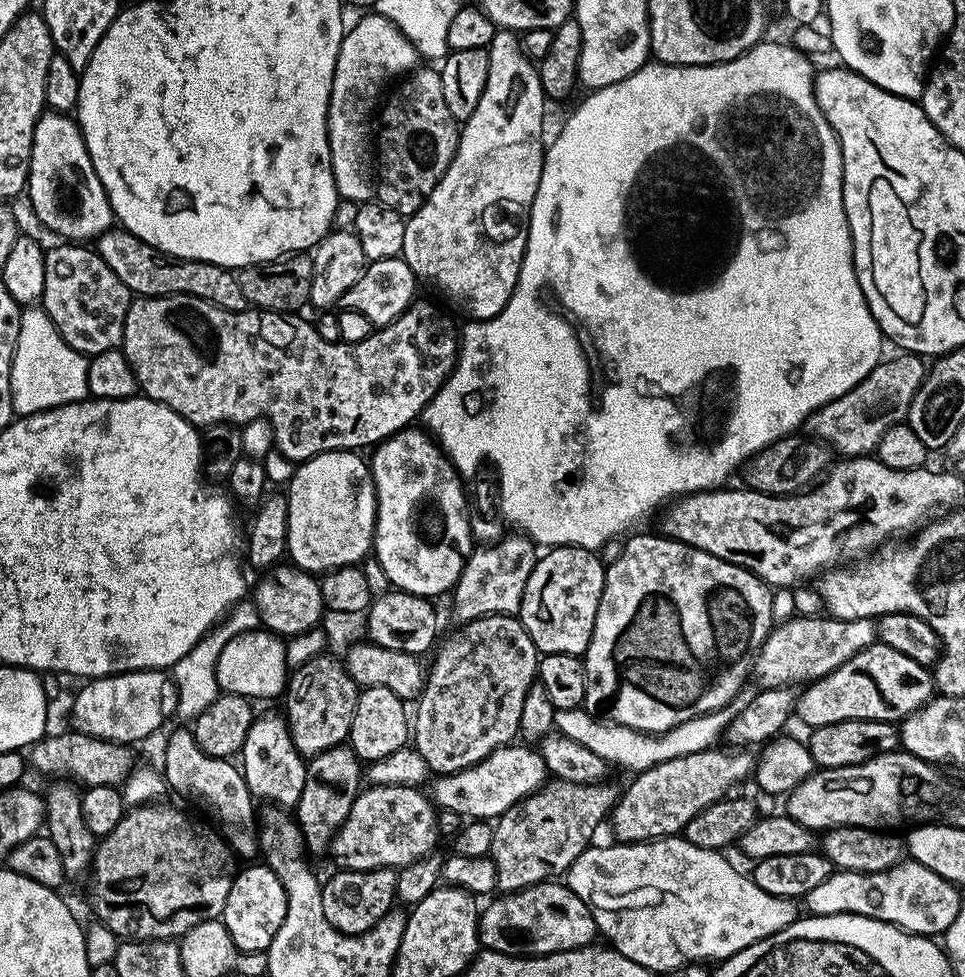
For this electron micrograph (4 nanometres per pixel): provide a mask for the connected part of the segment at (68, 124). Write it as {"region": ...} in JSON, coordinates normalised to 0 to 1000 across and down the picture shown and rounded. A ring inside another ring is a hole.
{"region":[[[47,113],[35,129],[27,202],[46,233],[66,248],[95,248],[117,232],[110,194],[93,166],[82,126],[74,118]]]}

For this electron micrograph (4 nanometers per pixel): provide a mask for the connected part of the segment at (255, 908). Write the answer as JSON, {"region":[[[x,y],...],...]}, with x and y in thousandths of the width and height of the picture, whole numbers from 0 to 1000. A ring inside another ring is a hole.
{"region":[[[273,882],[254,890],[242,901],[242,915],[236,918],[230,943],[240,957],[241,964],[250,975],[277,975],[280,964],[294,943],[293,928],[296,924],[294,909],[285,893]]]}

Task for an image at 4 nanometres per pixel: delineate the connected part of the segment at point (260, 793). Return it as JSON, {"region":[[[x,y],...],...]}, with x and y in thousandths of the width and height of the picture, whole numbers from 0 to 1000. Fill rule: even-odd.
{"region":[[[266,732],[255,751],[255,759],[251,767],[252,774],[252,794],[262,816],[266,820],[278,819],[274,821],[295,829],[306,828],[317,805],[319,783],[316,775],[312,774],[303,758],[303,747],[297,736],[293,732]]]}

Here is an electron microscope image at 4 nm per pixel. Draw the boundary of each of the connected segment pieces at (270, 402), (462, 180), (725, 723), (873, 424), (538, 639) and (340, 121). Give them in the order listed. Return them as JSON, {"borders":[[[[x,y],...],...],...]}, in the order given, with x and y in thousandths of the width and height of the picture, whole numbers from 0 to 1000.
{"borders":[[[[146,303],[138,306],[137,311],[131,317],[126,359],[139,379],[144,400],[153,408],[171,414],[176,420],[180,420],[207,440],[217,438],[219,434],[252,436],[264,429],[277,427],[283,436],[285,462],[287,464],[290,462],[296,470],[307,471],[306,473],[323,471],[335,463],[377,461],[373,459],[382,458],[381,460],[384,460],[387,456],[397,454],[402,447],[420,441],[426,435],[423,433],[430,426],[432,429],[438,423],[439,417],[447,411],[450,403],[464,390],[465,383],[473,378],[473,366],[477,363],[475,332],[473,336],[472,330],[462,320],[455,319],[450,312],[442,311],[438,305],[428,309],[408,330],[404,330],[398,336],[387,338],[383,346],[375,346],[375,350],[366,352],[338,350],[338,346],[334,346],[330,342],[326,331],[322,327],[314,328],[313,324],[314,322],[302,319],[275,319],[273,317],[239,319],[204,303]]],[[[515,32],[504,52],[506,75],[499,100],[495,100],[491,117],[480,124],[477,144],[462,178],[450,190],[446,203],[420,224],[420,247],[415,258],[425,276],[429,276],[432,288],[449,291],[462,306],[486,319],[490,329],[512,325],[533,301],[547,251],[547,222],[558,199],[566,155],[566,99],[556,67],[543,54],[540,38],[533,33]]],[[[604,724],[587,725],[575,730],[575,748],[581,753],[607,764],[607,768],[616,768],[620,776],[629,778],[631,783],[646,782],[652,786],[652,791],[668,790],[670,786],[677,786],[679,782],[690,780],[694,776],[709,774],[712,770],[728,770],[732,764],[753,750],[756,739],[763,734],[764,726],[743,724],[740,729],[733,729],[731,733],[720,733],[703,743],[698,743],[693,749],[673,751],[662,749],[656,745],[650,745],[644,741],[617,737],[612,728]]],[[[948,362],[928,363],[933,364],[926,365],[925,368],[913,367],[912,372],[906,375],[906,379],[902,379],[897,387],[893,387],[885,396],[877,399],[877,403],[864,407],[858,414],[853,414],[847,422],[837,425],[831,435],[832,441],[837,441],[834,443],[838,447],[861,456],[867,464],[879,469],[907,464],[914,444],[918,444],[918,440],[922,440],[928,434],[940,431],[943,411],[947,411],[947,403],[951,403],[960,384],[960,373],[954,365]]],[[[572,559],[559,570],[541,608],[537,634],[564,669],[604,672],[616,649],[616,637],[626,607],[627,574],[622,574],[609,559]]],[[[378,14],[371,27],[358,32],[346,68],[340,105],[342,166],[353,205],[378,207],[387,204],[388,120],[392,115],[392,103],[399,97],[398,89],[406,81],[418,79],[432,66],[433,54],[426,41],[396,15]]]]}

